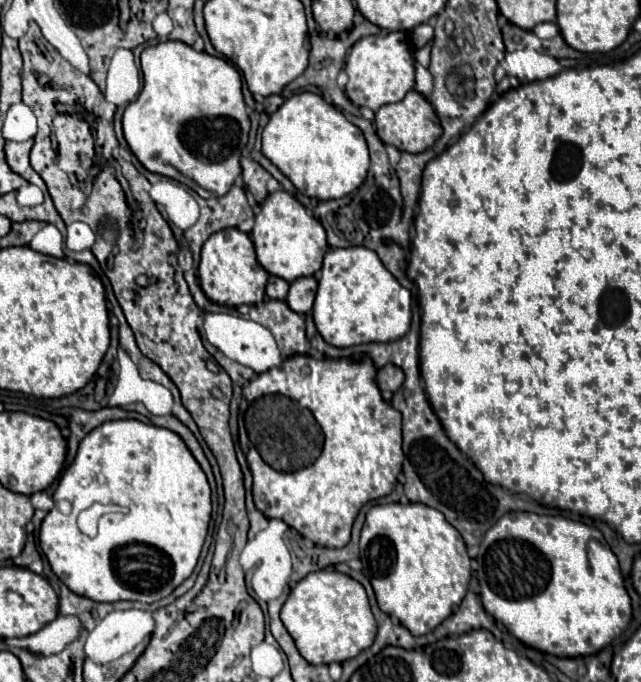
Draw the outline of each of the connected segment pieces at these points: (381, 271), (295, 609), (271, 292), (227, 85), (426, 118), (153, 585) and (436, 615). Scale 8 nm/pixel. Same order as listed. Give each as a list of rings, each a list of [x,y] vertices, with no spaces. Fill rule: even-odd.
[[[350,246],[350,248],[332,248],[324,256],[324,264],[318,276],[318,292],[314,302],[314,324],[322,338],[340,348],[348,348],[354,344],[366,344],[366,342],[392,342],[396,338],[402,338],[410,328],[410,292],[398,284],[392,274],[384,268],[378,254],[366,246]]]
[[[318,570],[302,578],[282,606],[280,618],[310,664],[344,662],[366,650],[376,636],[376,620],[364,586],[336,570]]]
[[[270,276],[268,278],[268,286],[266,286],[266,294],[274,300],[286,300],[286,294],[288,294],[288,282],[280,276]]]
[[[176,40],[144,48],[140,60],[144,84],[122,120],[130,150],[146,170],[168,176],[206,200],[226,194],[242,174],[240,154],[250,132],[238,70],[224,58],[196,52]],[[170,166],[184,178],[176,178],[176,170]]]
[[[410,90],[404,100],[386,104],[376,112],[376,134],[384,144],[392,144],[402,152],[420,152],[434,144],[434,140],[440,136],[440,122],[436,118],[436,112],[432,110],[430,102],[418,94],[416,90]]]
[[[138,420],[104,422],[80,442],[74,462],[66,468],[54,492],[54,502],[62,500],[72,504],[72,512],[62,514],[58,508],[52,508],[46,514],[40,528],[40,548],[46,554],[54,574],[74,594],[92,598],[96,602],[130,600],[152,604],[172,594],[172,590],[178,588],[194,572],[212,514],[210,484],[200,464],[192,458],[184,440],[168,428],[158,428]],[[92,504],[126,506],[130,512],[108,514],[102,518],[96,538],[88,538],[78,530],[76,516]]]
[[[376,504],[368,510],[360,536],[360,560],[362,572],[368,576],[378,606],[396,616],[412,634],[422,636],[432,632],[442,620],[458,610],[470,582],[470,558],[460,532],[446,522],[444,514],[426,504]]]

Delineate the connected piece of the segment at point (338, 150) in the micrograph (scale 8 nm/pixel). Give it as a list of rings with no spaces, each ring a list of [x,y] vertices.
[[[300,92],[288,98],[262,132],[262,154],[306,196],[318,200],[342,198],[364,182],[368,172],[368,146],[360,128],[346,120],[320,94]]]

